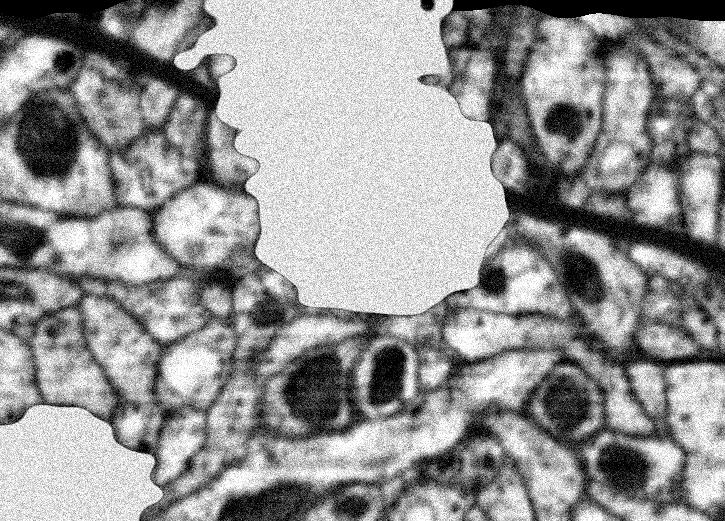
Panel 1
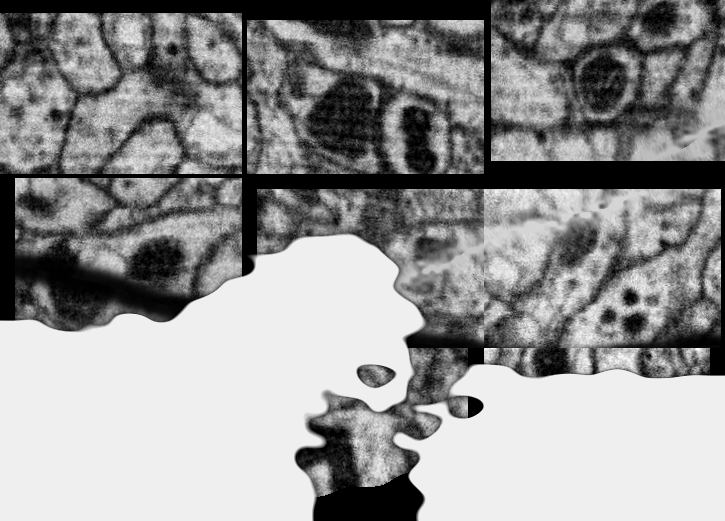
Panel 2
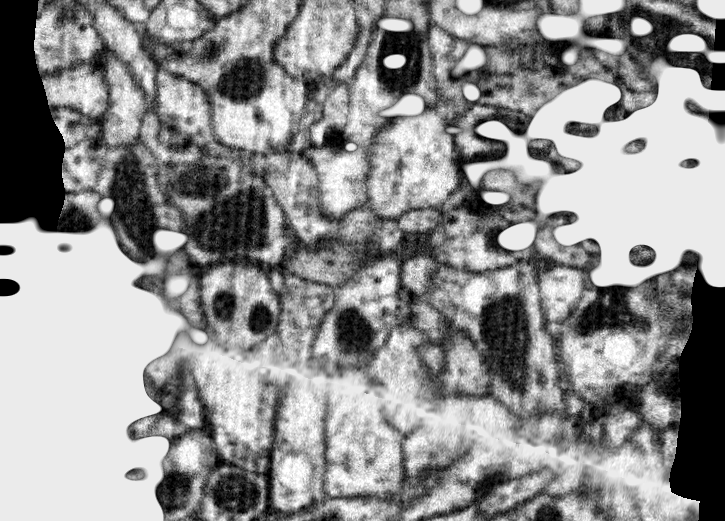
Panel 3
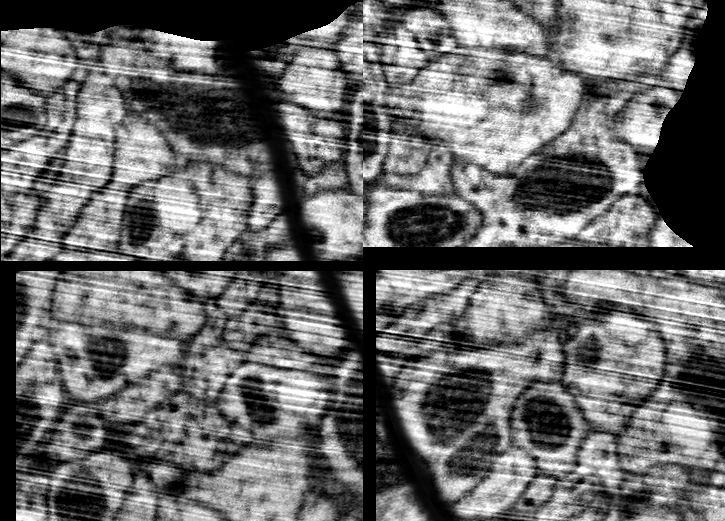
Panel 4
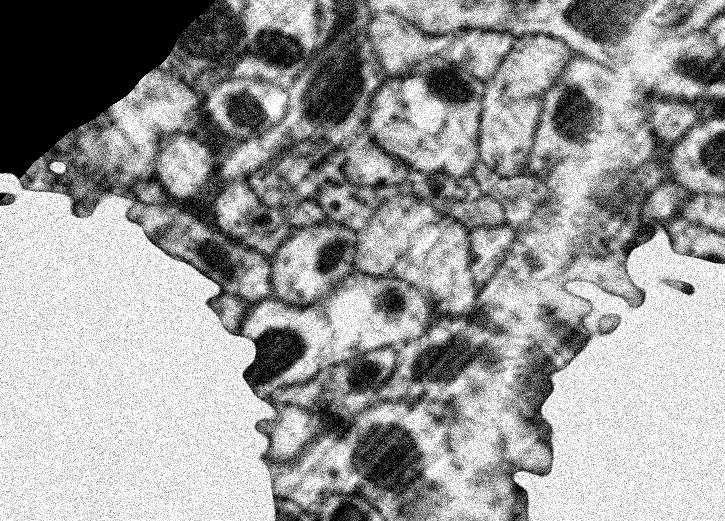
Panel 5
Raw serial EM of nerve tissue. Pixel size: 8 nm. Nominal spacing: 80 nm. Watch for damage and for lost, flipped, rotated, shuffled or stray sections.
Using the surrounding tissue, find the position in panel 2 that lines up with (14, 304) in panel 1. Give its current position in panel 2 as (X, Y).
(53, 190)

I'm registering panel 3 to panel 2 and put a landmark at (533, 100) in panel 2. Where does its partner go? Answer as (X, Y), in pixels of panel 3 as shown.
(251, 424)

